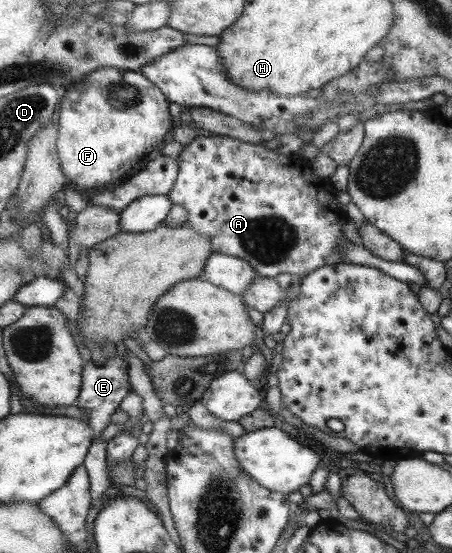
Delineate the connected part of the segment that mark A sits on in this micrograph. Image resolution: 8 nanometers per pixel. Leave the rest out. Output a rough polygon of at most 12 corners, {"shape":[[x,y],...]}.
{"shape":[[197,135],[166,193],[258,276],[342,262],[329,178]]}

